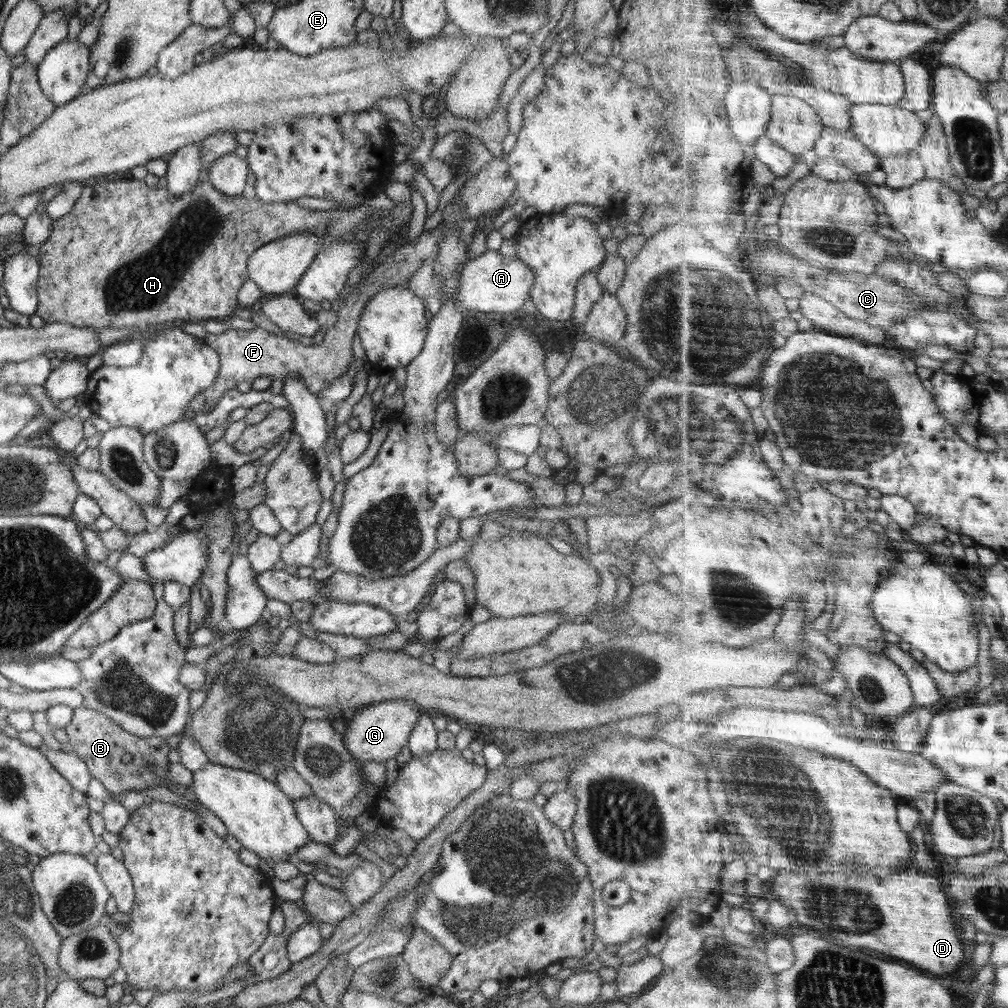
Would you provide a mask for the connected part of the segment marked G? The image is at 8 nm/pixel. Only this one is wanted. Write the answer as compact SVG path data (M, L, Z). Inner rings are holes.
M394 700L378 703L352 713L345 718L347 730L343 734L344 745L348 753L359 762L375 761L386 763L389 758L396 758L398 752L408 745L414 726L418 726L424 711L412 701Z

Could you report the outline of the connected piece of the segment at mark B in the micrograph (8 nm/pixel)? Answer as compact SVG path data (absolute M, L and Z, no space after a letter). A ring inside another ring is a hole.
M87 707L74 708L72 722L64 728L68 735L68 746L80 758L90 775L99 780L108 792L118 794L122 791L142 791L154 787L166 787L182 798L197 802L195 794L189 792L186 786L170 785L168 780L168 765L170 764L170 748L167 742L158 737L141 738L122 729L104 714ZM130 754L130 762L122 762L122 756Z

